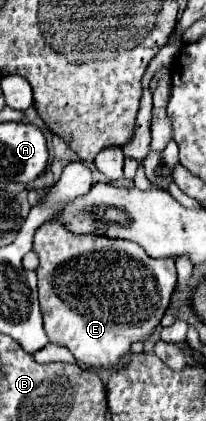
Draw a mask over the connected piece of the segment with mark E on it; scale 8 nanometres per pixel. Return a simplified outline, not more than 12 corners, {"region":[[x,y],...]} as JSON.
{"region":[[58,221],[34,237],[50,341],[116,367],[154,333],[174,259]]}

